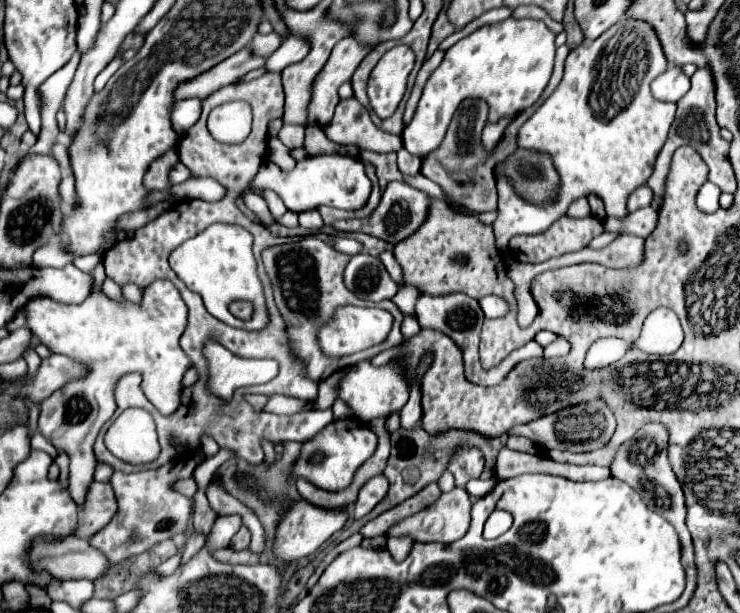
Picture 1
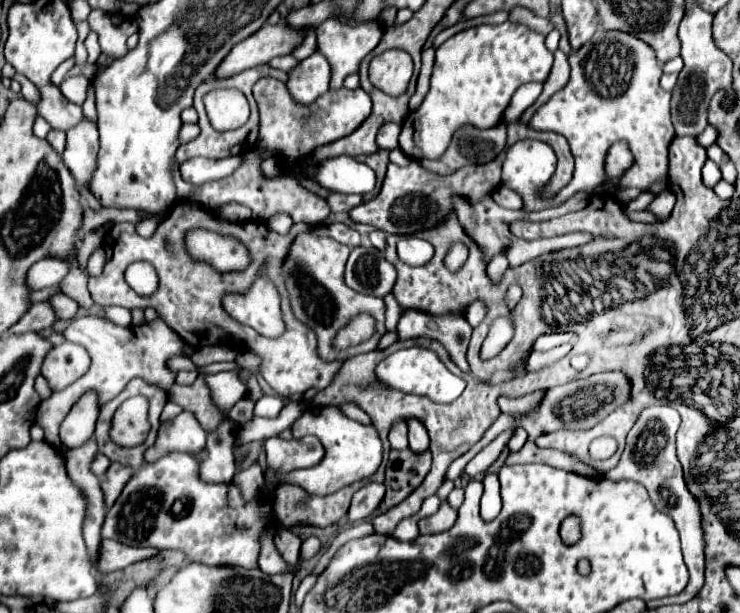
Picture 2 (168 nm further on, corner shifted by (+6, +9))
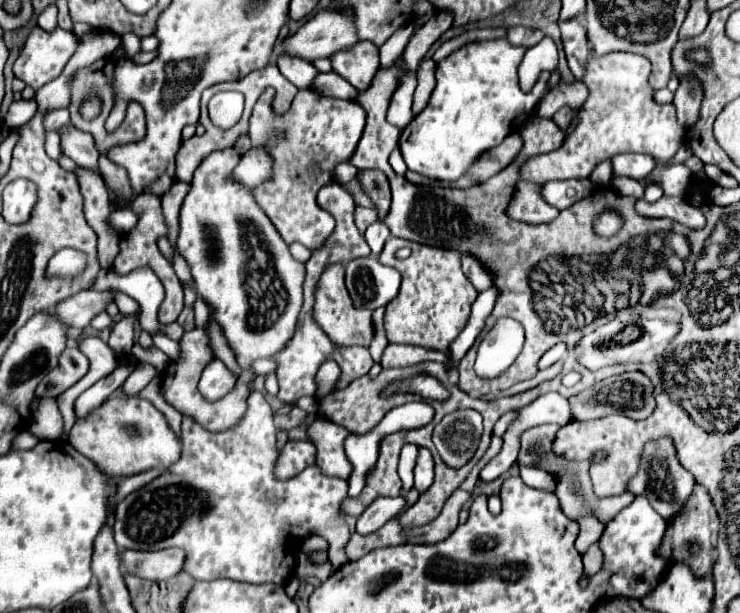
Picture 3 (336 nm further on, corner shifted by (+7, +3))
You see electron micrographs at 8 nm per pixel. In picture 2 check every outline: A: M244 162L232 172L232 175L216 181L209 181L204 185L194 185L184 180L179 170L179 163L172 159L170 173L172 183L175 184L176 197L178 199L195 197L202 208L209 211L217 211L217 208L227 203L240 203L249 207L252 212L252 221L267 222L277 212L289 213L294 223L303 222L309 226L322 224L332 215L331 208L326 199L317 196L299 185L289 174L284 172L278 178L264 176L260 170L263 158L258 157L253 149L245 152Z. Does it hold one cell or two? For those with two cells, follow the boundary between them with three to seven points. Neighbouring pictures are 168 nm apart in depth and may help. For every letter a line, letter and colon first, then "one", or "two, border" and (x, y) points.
A: one

